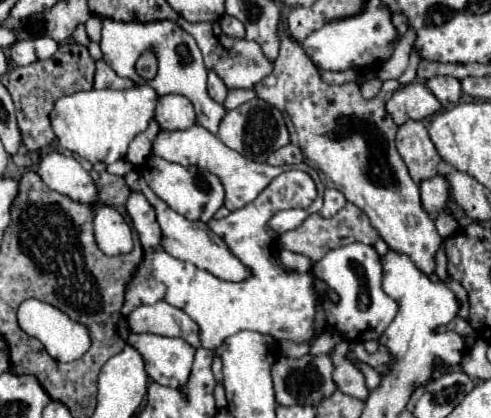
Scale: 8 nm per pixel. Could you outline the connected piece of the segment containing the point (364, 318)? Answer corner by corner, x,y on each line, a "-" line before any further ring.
353,242
347,246
335,248
327,252
319,262
315,262
311,272
315,274
317,280
325,282
327,288
339,296
335,304
325,296
323,308
325,308
329,326
333,326
349,342
377,340
399,312
397,302
389,298
381,288
383,266
373,246

